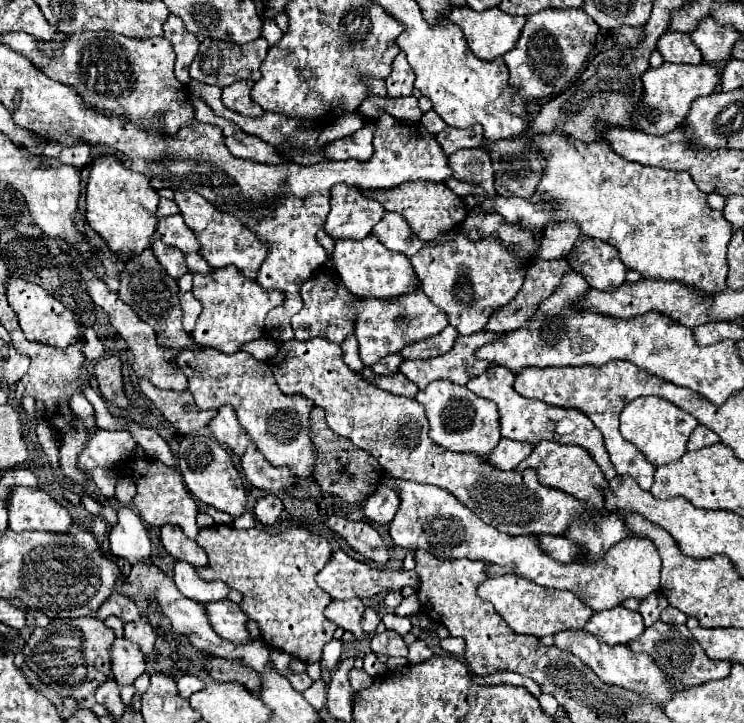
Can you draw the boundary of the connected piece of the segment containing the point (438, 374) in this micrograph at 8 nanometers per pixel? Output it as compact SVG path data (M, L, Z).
M480 331L476 335L458 335L452 351L448 351L444 355L438 355L438 357L432 357L432 359L426 359L426 361L404 361L400 365L400 371L404 371L404 375L414 385L418 385L418 389L424 389L428 383L438 381L438 379L446 379L446 381L452 381L456 385L466 385L472 377L478 377L484 369L490 367L490 363L482 363L480 359L476 359L474 357L474 351L478 347L482 347L484 343L490 343L496 337L500 337L500 335L496 335L496 333L490 335L490 333L484 333L484 331Z

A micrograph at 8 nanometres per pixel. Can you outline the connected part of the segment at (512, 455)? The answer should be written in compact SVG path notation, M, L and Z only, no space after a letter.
M500 439L496 451L492 451L492 455L488 457L488 461L504 471L512 471L516 469L516 465L526 459L532 453L532 445L530 443L520 443L520 441L512 441L512 439Z

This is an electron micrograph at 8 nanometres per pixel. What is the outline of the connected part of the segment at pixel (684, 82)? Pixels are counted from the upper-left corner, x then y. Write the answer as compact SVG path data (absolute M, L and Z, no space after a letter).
M662 63L658 69L648 69L642 75L644 83L644 105L648 105L648 113L640 113L640 117L634 117L634 127L650 133L650 135L664 135L672 129L676 129L690 111L690 105L696 97L714 93L718 85L718 67L714 63L700 63L700 65L672 65Z

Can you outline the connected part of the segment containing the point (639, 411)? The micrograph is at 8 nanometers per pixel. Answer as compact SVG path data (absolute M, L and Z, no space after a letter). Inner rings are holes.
M638 397L630 401L620 415L622 437L632 445L636 445L654 465L666 465L678 461L684 455L688 435L696 425L698 421L692 415L688 415L686 411L678 409L676 405L660 397Z

